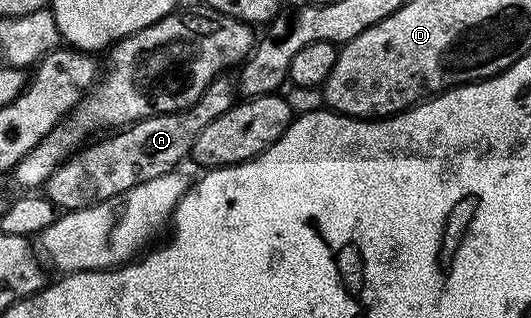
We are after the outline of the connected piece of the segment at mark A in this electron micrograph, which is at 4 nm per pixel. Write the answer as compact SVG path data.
M228 73L217 75L216 80L206 87L206 93L202 93L202 97L198 97L198 101L194 101L194 105L185 111L139 119L137 123L129 123L127 127L109 134L112 135L109 139L81 146L48 174L48 180L42 188L43 195L61 212L73 211L92 207L110 197L118 197L126 193L126 189L142 185L142 181L151 181L154 177L162 177L162 173L177 170L181 166L180 162L191 156L198 133L202 133L210 121L222 117L222 113L226 113L237 102L238 83L230 76Z

